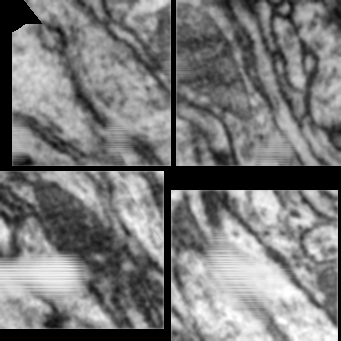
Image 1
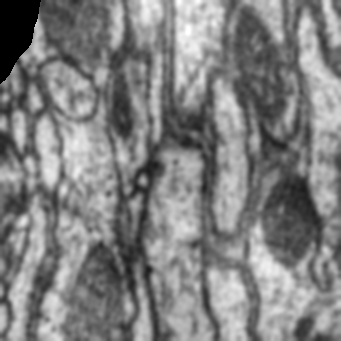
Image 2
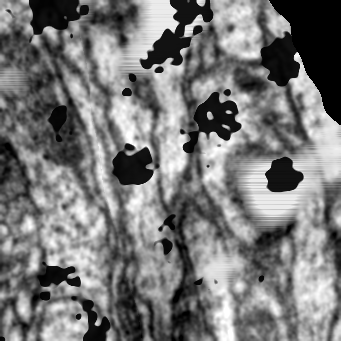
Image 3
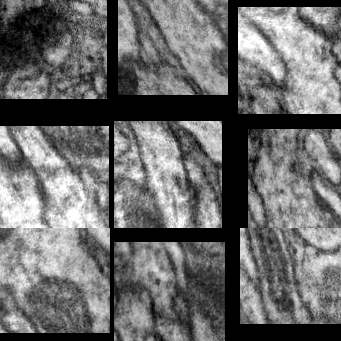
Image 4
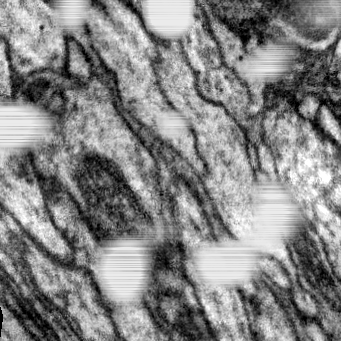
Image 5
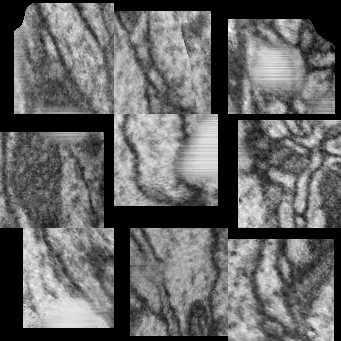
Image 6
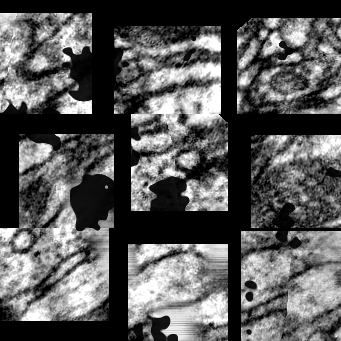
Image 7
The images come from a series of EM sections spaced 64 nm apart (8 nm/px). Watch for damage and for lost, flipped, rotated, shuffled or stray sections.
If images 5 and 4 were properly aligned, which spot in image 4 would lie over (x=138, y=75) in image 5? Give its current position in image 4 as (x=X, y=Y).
(x=219, y=83)

